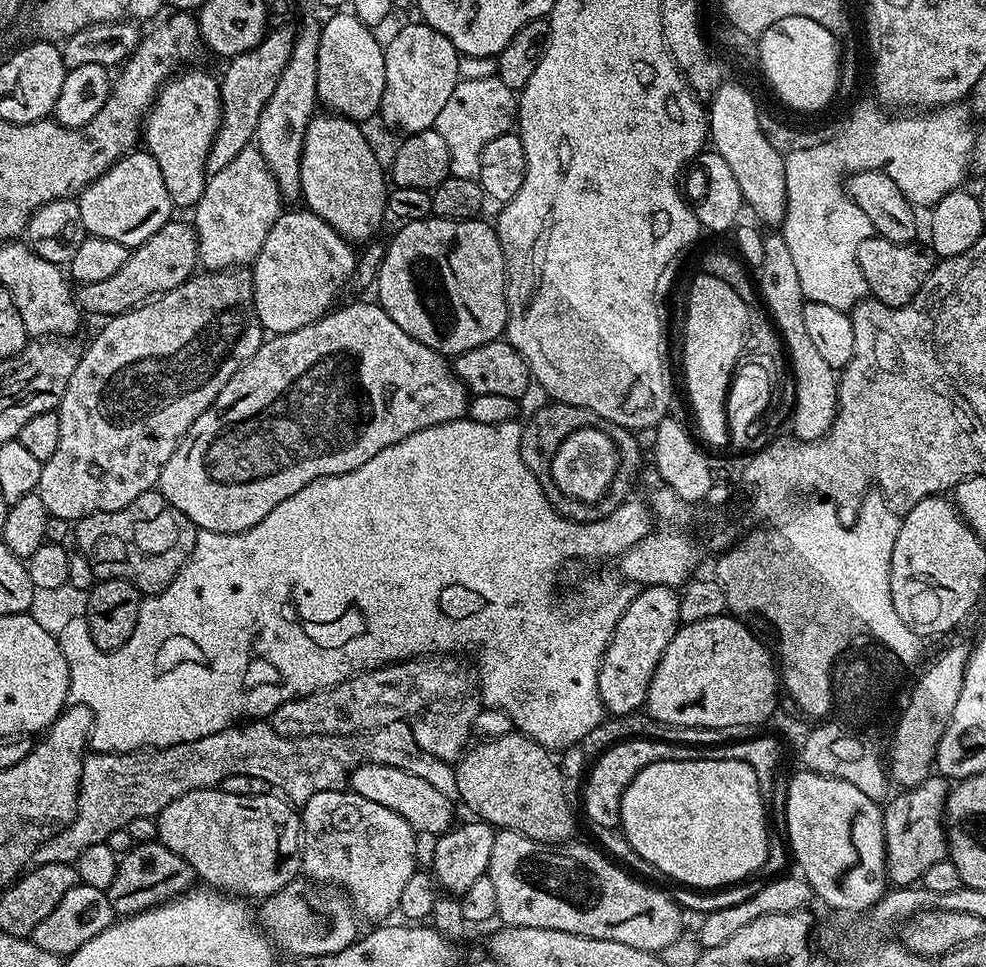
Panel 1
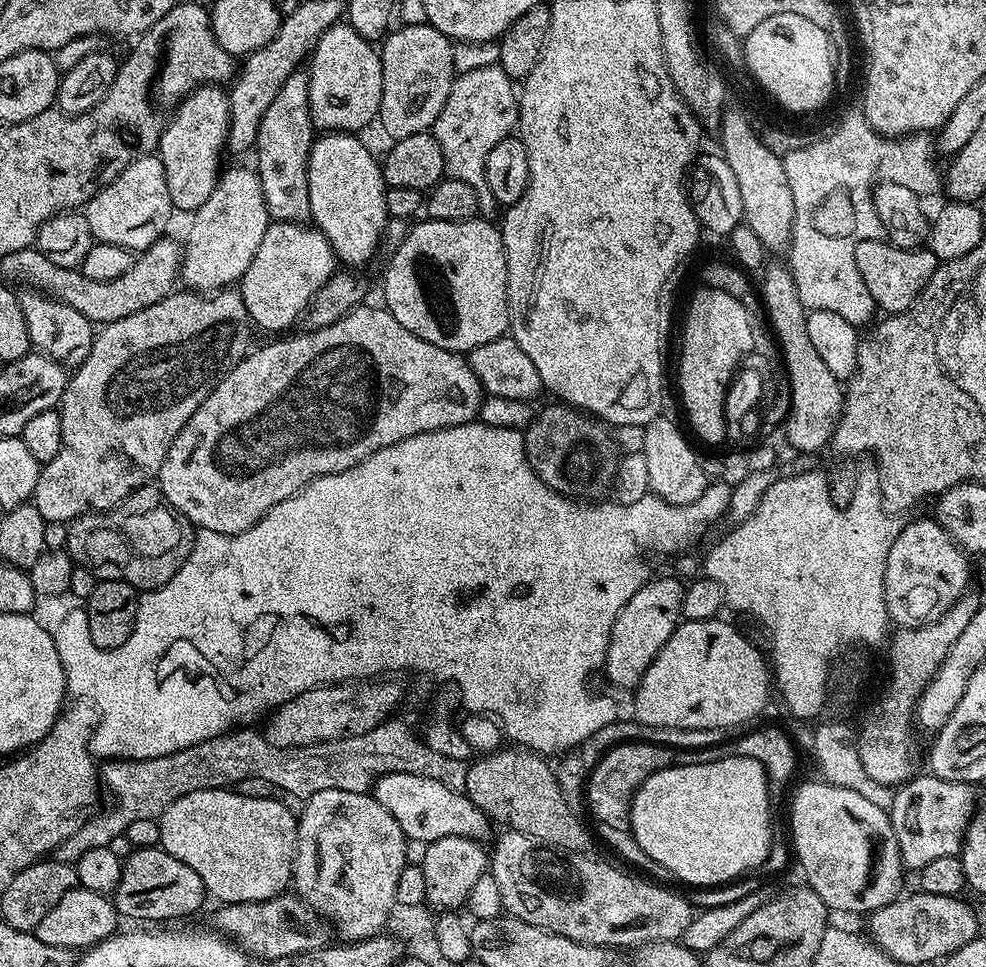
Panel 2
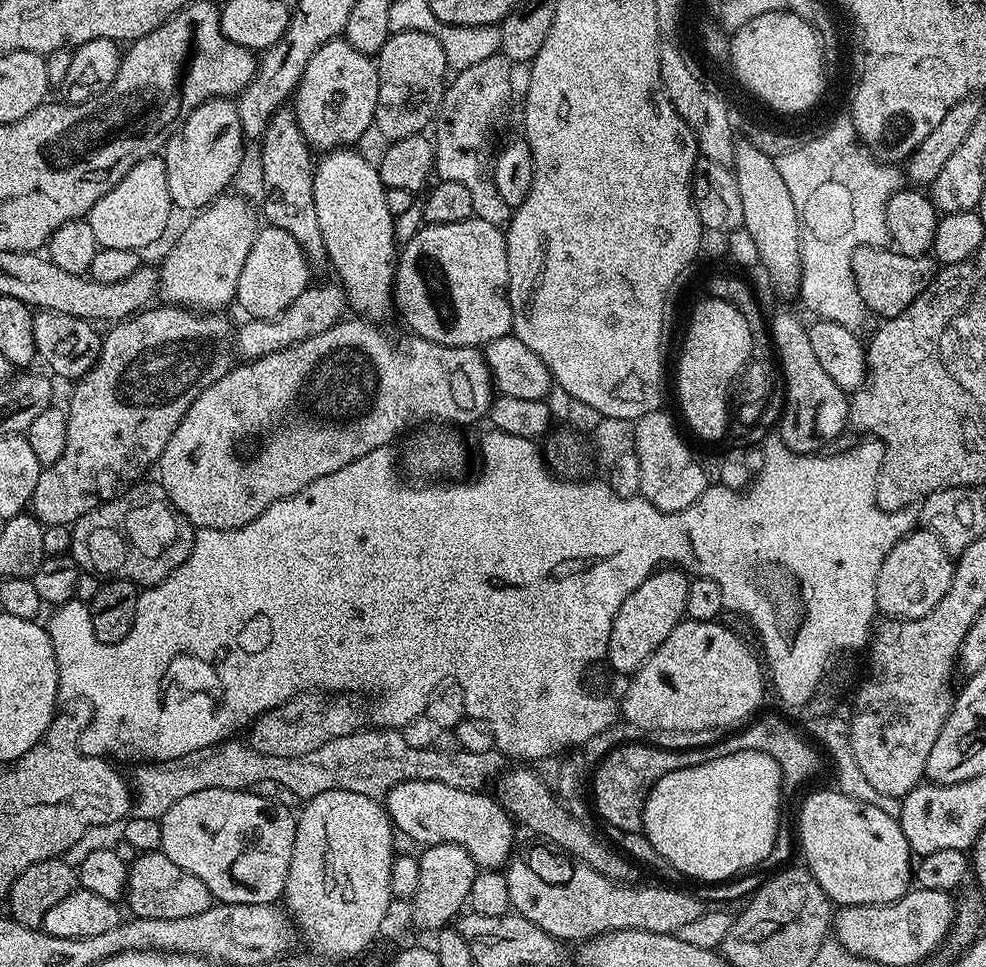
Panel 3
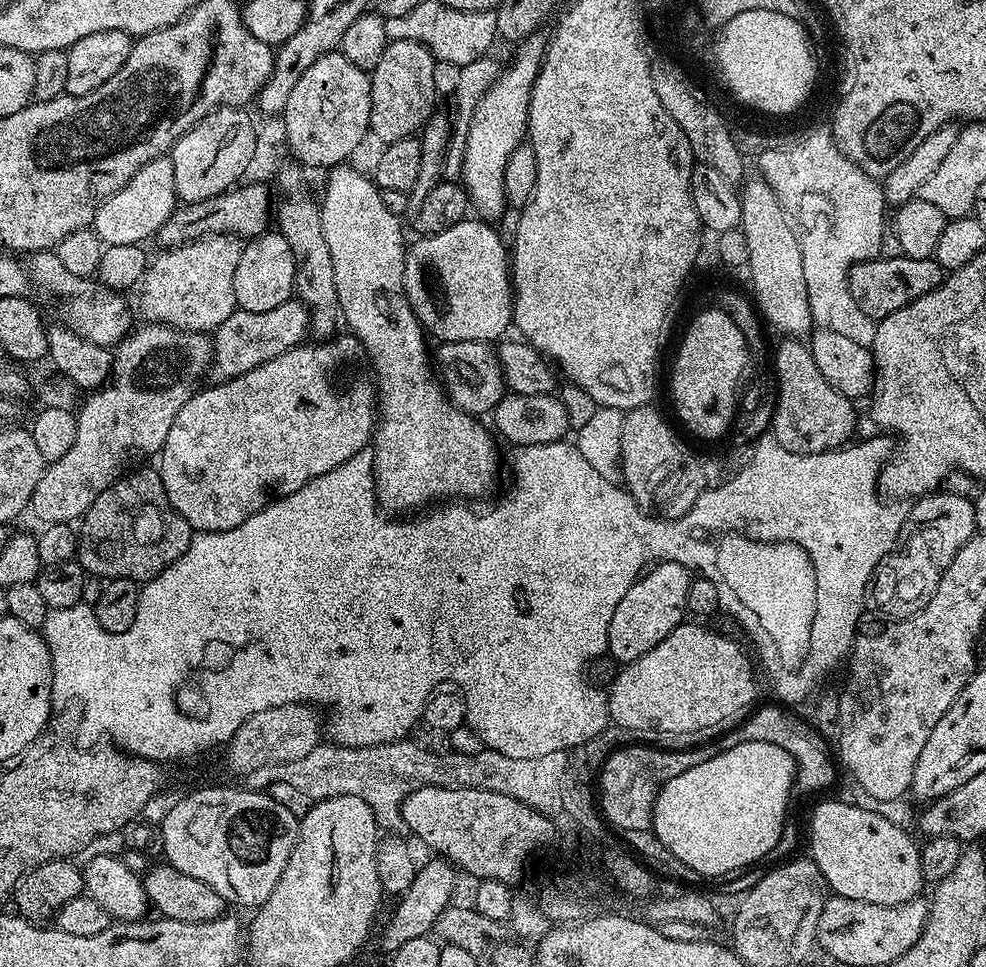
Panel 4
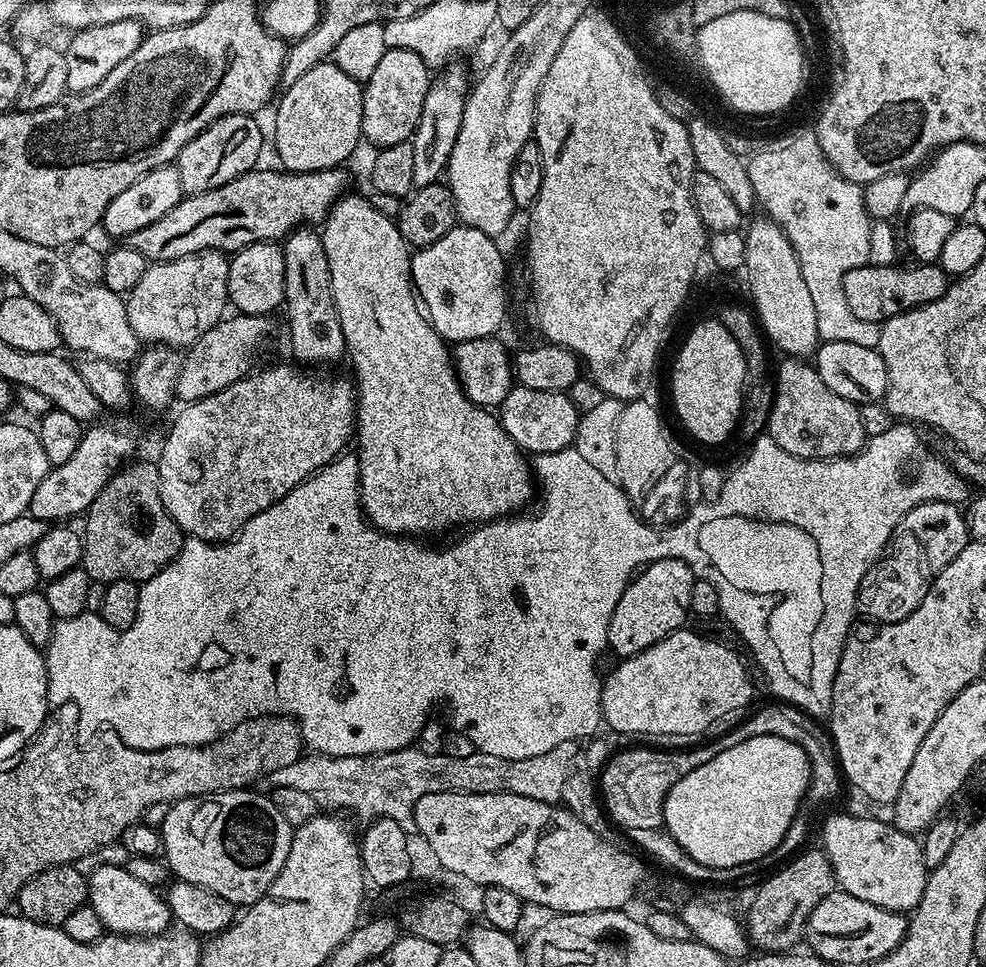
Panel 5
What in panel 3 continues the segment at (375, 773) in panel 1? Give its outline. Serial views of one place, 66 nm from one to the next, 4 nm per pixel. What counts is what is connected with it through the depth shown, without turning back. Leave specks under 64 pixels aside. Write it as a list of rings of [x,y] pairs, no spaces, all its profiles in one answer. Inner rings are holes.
[[[407,780],[395,784],[386,797],[388,819],[392,821],[395,831],[412,840],[417,840],[420,846],[430,844],[457,844],[470,854],[470,858],[480,870],[500,870],[507,865],[513,855],[512,826],[514,820],[496,798],[483,796],[480,790],[462,790],[454,786],[446,786],[437,780]]]

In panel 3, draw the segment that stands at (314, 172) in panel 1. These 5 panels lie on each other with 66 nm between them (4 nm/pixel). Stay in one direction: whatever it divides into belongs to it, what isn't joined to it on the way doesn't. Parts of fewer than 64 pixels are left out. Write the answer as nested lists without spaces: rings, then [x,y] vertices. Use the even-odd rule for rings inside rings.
[[[351,147],[338,148],[319,157],[314,174],[314,207],[318,209],[318,230],[322,230],[322,242],[328,251],[328,264],[340,277],[339,283],[347,296],[353,313],[372,322],[381,322],[394,308],[394,285],[398,243],[395,238],[394,217],[386,207],[384,184],[380,181],[380,169],[364,156],[352,152]]]

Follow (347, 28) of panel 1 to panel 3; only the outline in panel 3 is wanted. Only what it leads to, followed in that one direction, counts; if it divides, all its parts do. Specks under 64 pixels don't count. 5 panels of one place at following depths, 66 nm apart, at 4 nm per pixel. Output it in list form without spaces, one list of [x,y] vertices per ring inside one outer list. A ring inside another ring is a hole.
[[[337,38],[326,42],[326,46],[322,46],[322,50],[318,50],[318,54],[314,54],[314,58],[310,58],[310,62],[306,62],[304,72],[300,76],[300,85],[296,87],[294,93],[294,111],[296,113],[296,121],[302,130],[302,134],[306,138],[309,148],[320,154],[327,154],[338,148],[347,148],[355,145],[355,140],[360,140],[367,134],[368,128],[373,127],[376,119],[376,107],[378,106],[378,70],[376,69],[376,61],[373,57],[362,54],[358,50],[354,50],[354,46],[350,46],[350,42],[343,38]]]

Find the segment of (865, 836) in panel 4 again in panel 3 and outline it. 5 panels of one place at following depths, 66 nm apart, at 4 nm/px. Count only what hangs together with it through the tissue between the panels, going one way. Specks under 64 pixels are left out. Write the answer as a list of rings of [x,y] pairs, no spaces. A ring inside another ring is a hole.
[[[837,790],[812,792],[805,798],[800,808],[798,848],[804,851],[803,863],[808,871],[836,906],[893,904],[910,891],[914,880],[914,853],[906,842],[906,834],[902,834],[899,819],[884,814],[875,805],[855,801]]]

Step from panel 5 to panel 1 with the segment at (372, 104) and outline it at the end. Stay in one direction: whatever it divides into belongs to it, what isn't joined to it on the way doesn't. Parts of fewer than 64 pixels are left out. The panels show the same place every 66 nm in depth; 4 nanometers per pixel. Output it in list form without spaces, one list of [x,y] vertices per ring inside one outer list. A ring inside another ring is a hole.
[[[408,22],[405,25],[405,28],[392,41],[384,44],[386,86],[378,116],[379,119],[384,119],[390,127],[397,128],[400,134],[411,134],[424,132],[427,128],[433,127],[435,119],[442,111],[442,106],[446,105],[456,84],[461,81],[459,74],[461,55],[450,42],[450,38],[438,34],[438,30],[434,30],[430,25],[423,22]]]

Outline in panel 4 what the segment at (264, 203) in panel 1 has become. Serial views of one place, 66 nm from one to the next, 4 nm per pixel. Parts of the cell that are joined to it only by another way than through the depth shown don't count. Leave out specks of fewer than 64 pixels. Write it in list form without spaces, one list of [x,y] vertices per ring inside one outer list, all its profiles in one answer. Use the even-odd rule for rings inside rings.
[[[227,234],[200,236],[176,248],[161,251],[160,257],[149,263],[144,279],[138,285],[140,312],[145,321],[154,324],[168,324],[186,332],[211,333],[237,309],[234,298],[234,270],[238,270],[241,245]]]

